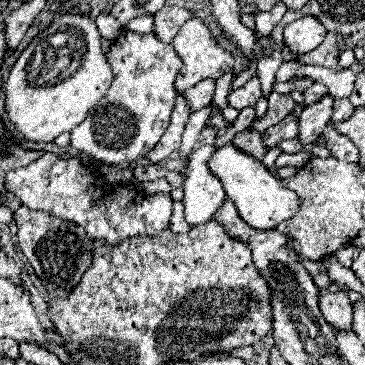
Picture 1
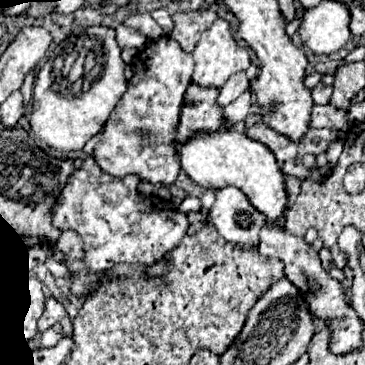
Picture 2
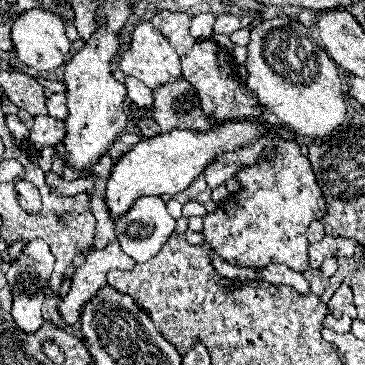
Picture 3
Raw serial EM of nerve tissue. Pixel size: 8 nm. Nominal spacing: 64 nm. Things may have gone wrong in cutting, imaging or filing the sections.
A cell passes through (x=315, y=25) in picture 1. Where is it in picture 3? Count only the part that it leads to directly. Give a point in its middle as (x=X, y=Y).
(x=38, y=37)

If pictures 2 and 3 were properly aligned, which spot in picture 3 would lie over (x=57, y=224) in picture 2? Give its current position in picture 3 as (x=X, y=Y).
(x=330, y=215)

